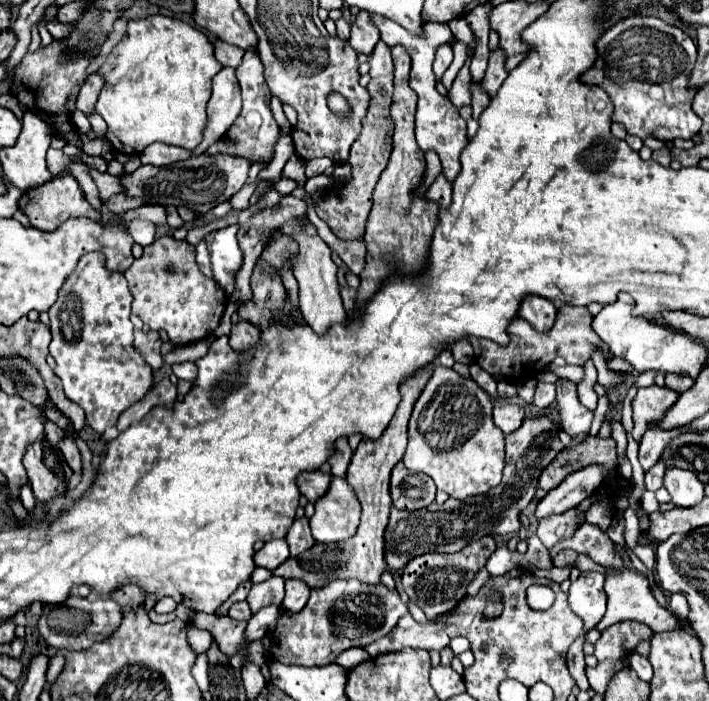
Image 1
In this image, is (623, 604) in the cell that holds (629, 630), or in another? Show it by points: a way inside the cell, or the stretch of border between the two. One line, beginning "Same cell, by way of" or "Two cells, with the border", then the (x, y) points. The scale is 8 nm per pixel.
Two cells, with the border (601, 632), (613, 624), (623, 623), (625, 620), (636, 620), (640, 623), (648, 624), (648, 627), (651, 627), (654, 633)

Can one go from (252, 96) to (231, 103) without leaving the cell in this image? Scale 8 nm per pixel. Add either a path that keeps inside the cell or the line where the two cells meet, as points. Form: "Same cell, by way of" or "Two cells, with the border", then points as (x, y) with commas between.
Two cells, with the border (226, 136), (228, 129), (231, 128), (237, 116), (239, 116), (242, 108), (240, 84), (236, 79), (235, 69)

